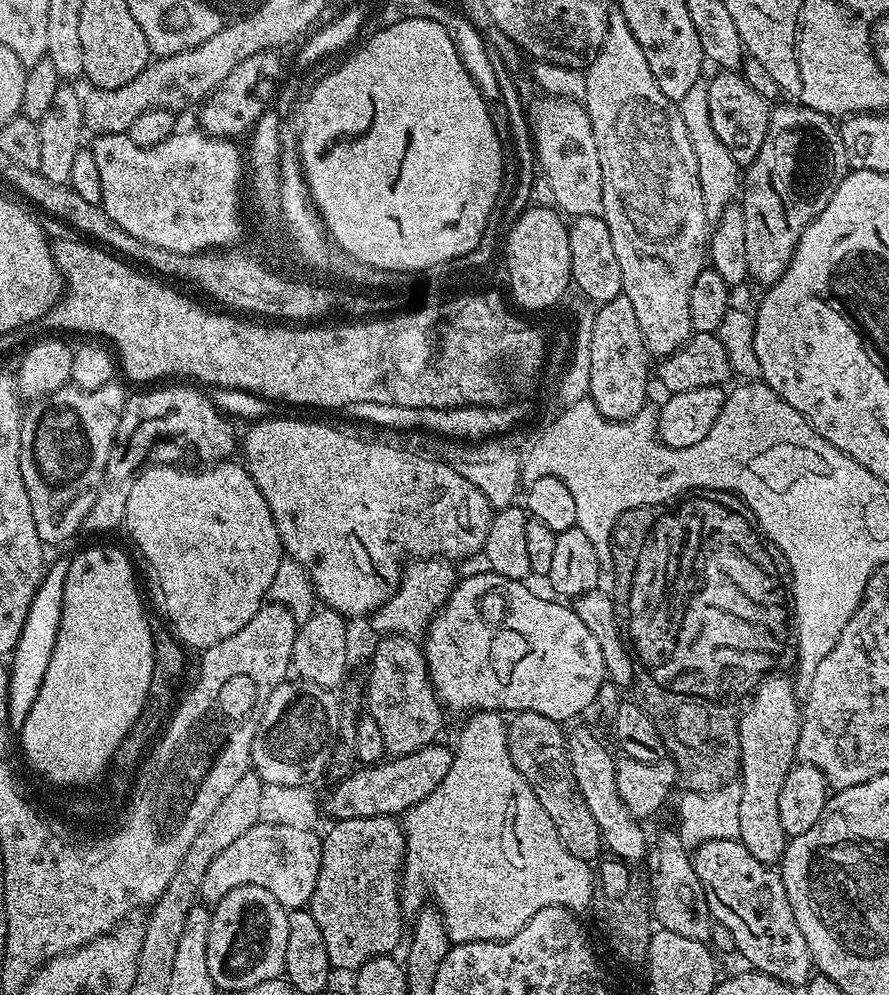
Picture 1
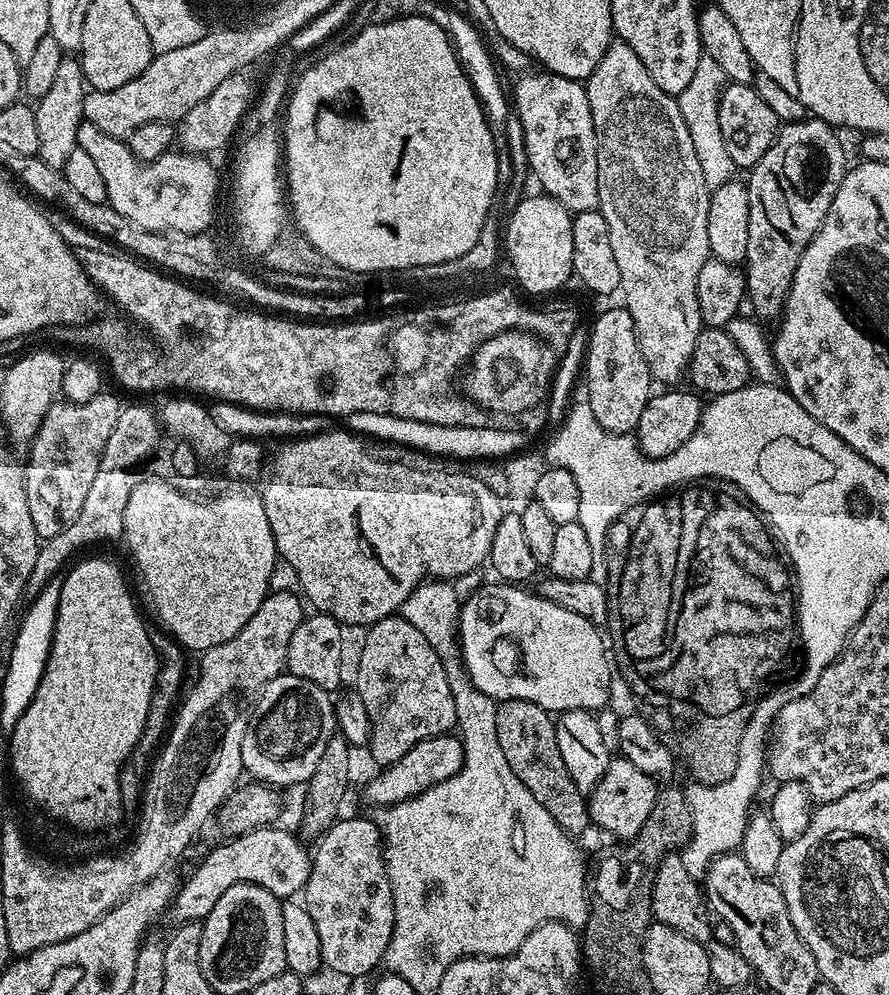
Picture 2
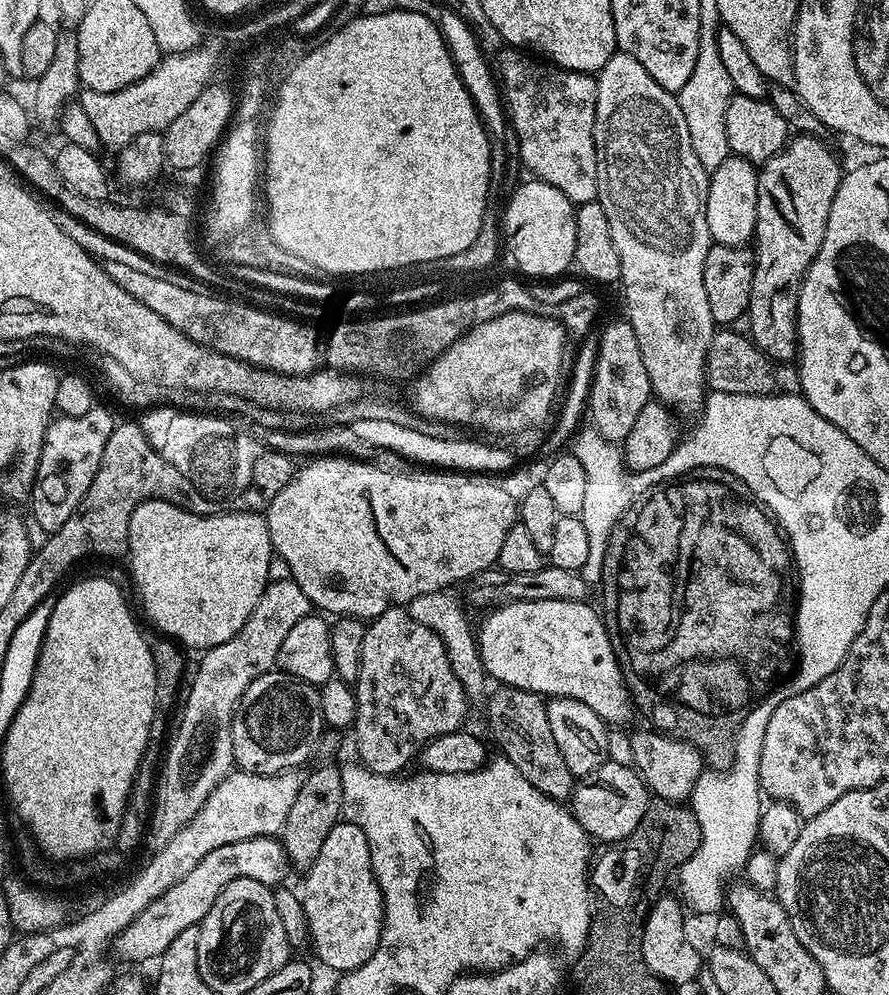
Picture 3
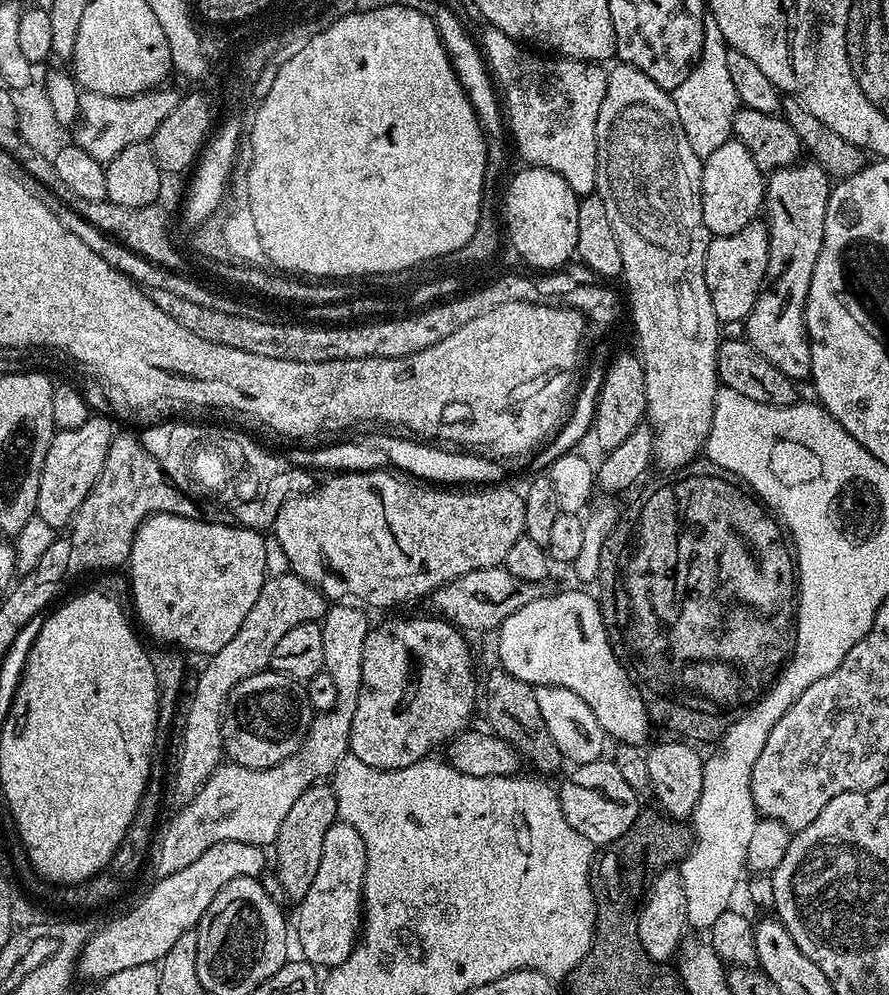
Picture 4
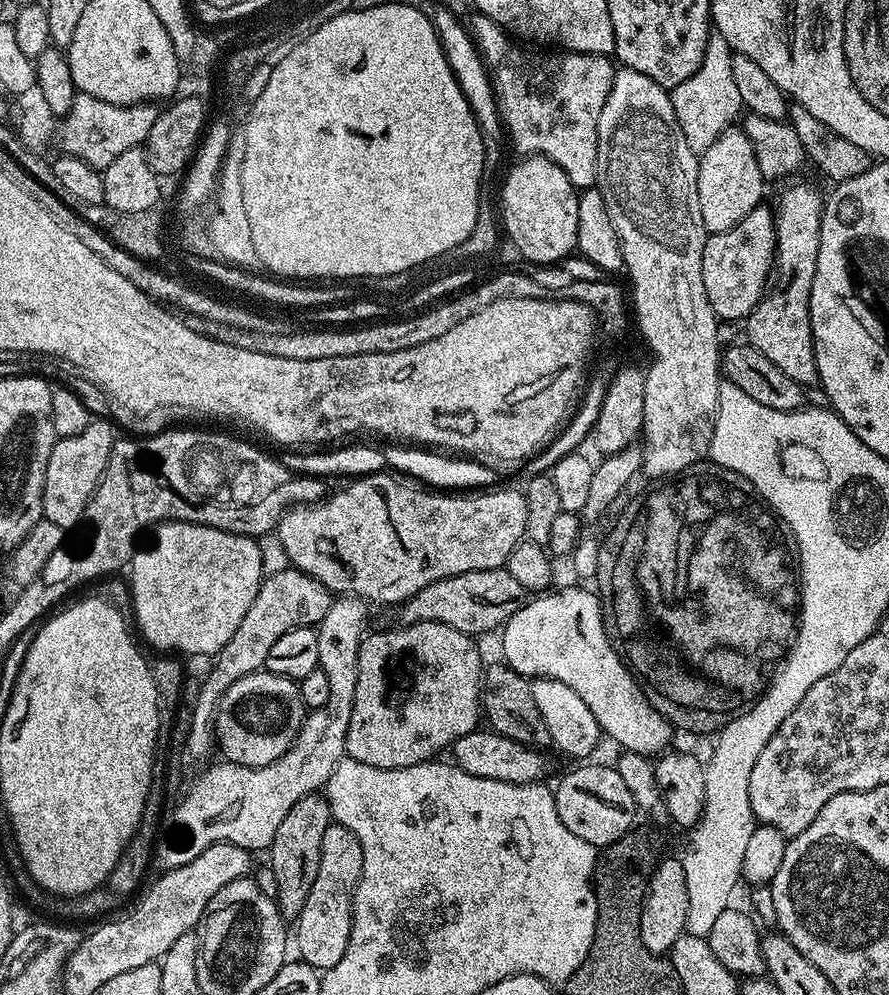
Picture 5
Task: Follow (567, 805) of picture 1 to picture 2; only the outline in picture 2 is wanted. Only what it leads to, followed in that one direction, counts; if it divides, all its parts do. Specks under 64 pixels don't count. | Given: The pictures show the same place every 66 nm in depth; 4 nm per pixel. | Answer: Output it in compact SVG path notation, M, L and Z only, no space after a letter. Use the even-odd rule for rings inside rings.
M529 700L499 701L496 705L496 737L498 746L502 746L502 754L506 754L506 762L510 762L510 770L518 774L522 786L526 786L526 790L530 790L530 794L534 794L534 798L550 810L552 817L569 836L579 837L579 832L590 828L585 793L574 786L574 778L570 778L570 770L566 770L566 762L562 762L556 722L543 704Z

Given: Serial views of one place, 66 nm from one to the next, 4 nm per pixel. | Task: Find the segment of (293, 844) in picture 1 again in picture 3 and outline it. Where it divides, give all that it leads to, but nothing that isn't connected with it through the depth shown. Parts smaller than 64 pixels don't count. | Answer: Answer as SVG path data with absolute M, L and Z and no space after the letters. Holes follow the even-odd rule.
M264 836L246 838L244 841L230 842L228 845L220 846L216 850L207 853L182 882L174 882L162 898L154 898L126 930L117 934L114 941L115 959L129 960L132 964L140 964L143 960L155 961L182 934L182 930L194 928L199 925L201 920L206 918L210 906L238 878L250 878L254 882L262 882L269 886L280 886L285 883L284 880L290 873L288 855L284 845L280 843L276 836Z

